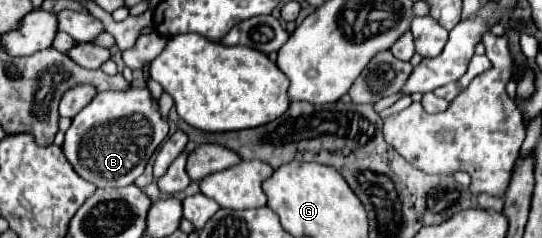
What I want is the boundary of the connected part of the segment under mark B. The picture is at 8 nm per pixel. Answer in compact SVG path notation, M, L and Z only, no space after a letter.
M129 88L125 92L99 92L73 120L65 132L63 154L73 166L73 170L97 188L123 188L139 178L159 144L167 138L169 126L159 114L159 104L147 88Z

